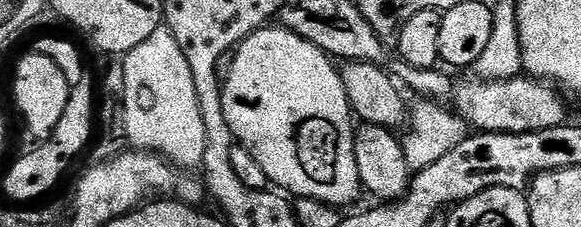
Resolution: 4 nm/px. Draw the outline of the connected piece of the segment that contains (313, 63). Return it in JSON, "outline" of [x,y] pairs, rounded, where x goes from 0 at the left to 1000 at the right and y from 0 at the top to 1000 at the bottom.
{"outline":[[[466,106],[430,150],[406,216],[399,313],[384,388],[384,507],[394,529],[398,595],[449,722],[461,806],[508,872],[537,872],[570,907],[596,912],[596,890],[621,855],[604,445],[590,383],[589,322],[552,211],[518,159]]]}

